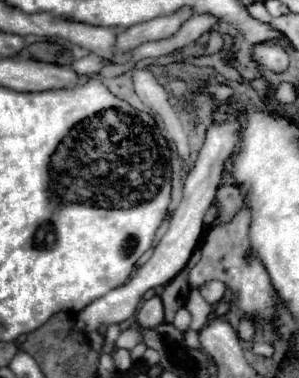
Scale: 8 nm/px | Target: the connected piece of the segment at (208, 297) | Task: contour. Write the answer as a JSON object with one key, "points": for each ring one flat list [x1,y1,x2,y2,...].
{"points":[[210,280,210,282,206,282,202,288,198,288,200,290,200,294,202,294,202,298,208,302,208,304,216,304,222,296,224,296,224,292,226,292,226,286,222,284,222,282,218,282,218,280]]}

